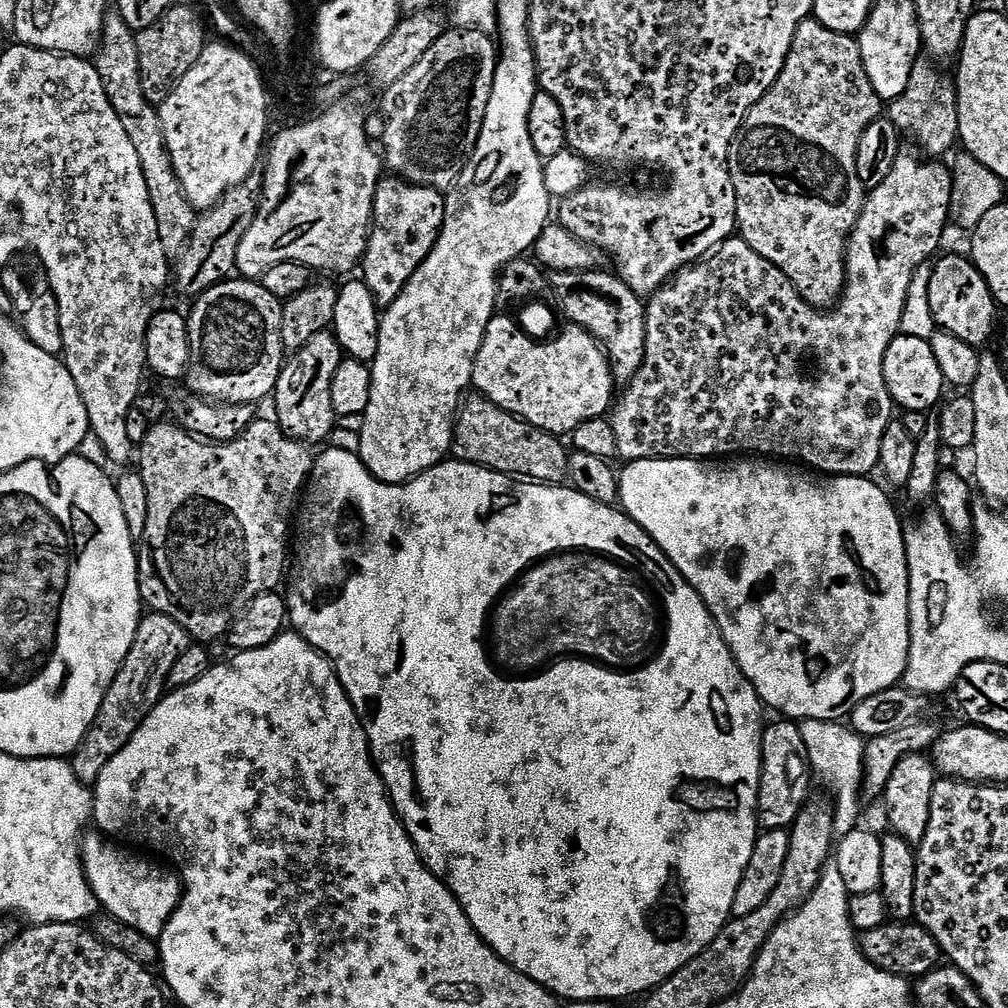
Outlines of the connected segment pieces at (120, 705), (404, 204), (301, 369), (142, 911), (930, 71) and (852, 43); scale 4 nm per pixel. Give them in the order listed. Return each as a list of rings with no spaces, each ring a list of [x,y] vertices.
[[[164,612],[141,615],[130,654],[126,654],[114,682],[106,690],[98,718],[94,718],[86,738],[70,757],[78,782],[95,785],[102,770],[106,770],[106,762],[110,762],[110,758],[114,758],[114,754],[126,746],[126,742],[138,730],[140,721],[148,717],[153,706],[165,695],[170,669],[187,650],[189,643],[188,631],[180,625],[175,615],[167,616]]]
[[[384,178],[377,183],[372,226],[362,261],[362,279],[377,309],[386,309],[396,301],[435,246],[444,225],[445,199],[441,189],[411,184],[409,180]]]
[[[331,331],[314,334],[314,338],[287,357],[276,383],[274,419],[289,436],[316,446],[319,440],[331,434],[338,417],[330,402],[330,382],[334,380],[334,370],[338,370],[341,359],[340,343]]]
[[[92,830],[83,837],[80,846],[80,860],[84,864],[84,877],[88,880],[92,892],[96,895],[96,903],[107,915],[126,922],[126,926],[134,926],[134,930],[142,930],[142,934],[153,938],[159,938],[166,922],[174,914],[174,910],[180,905],[182,885],[179,875],[171,867],[149,858],[147,855],[135,856],[123,843]]]
[[[932,58],[917,60],[914,70],[910,70],[910,82],[906,82],[906,90],[886,108],[887,119],[892,120],[907,139],[909,136],[917,144],[915,147],[928,158],[944,158],[952,147],[957,147],[960,139],[956,81],[939,67],[943,68]]]
[[[815,18],[803,20],[794,34],[794,42],[790,46],[790,54],[782,66],[782,74],[770,86],[768,93],[764,95],[756,105],[748,112],[744,125],[740,127],[740,133],[736,141],[732,143],[732,149],[728,155],[728,165],[732,175],[732,185],[736,195],[736,222],[739,235],[749,244],[762,258],[770,263],[776,264],[786,278],[798,290],[798,294],[810,306],[821,310],[831,310],[840,303],[840,297],[844,295],[844,281],[846,273],[844,270],[844,258],[848,251],[848,238],[856,229],[858,218],[864,209],[866,189],[858,178],[858,166],[856,155],[858,154],[858,142],[862,142],[862,134],[866,134],[866,126],[881,119],[882,101],[880,96],[870,86],[870,78],[866,78],[866,66],[862,66],[862,54],[860,53],[860,42],[855,35],[847,36],[841,32],[830,30],[822,26]]]

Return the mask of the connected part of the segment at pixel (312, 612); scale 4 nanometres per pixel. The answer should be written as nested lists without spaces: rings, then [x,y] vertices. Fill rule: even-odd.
[[[328,448],[328,449],[326,449],[326,450],[325,450],[325,452],[324,452],[324,453],[322,453],[322,454],[321,454],[321,456],[320,456],[320,453],[319,453],[319,455],[317,455],[317,456],[316,456],[316,457],[315,457],[315,460],[314,460],[314,463],[313,463],[313,465],[312,465],[312,474],[311,474],[311,476],[309,476],[309,478],[308,478],[308,482],[307,482],[307,485],[306,485],[306,499],[305,499],[305,500],[304,500],[304,501],[303,501],[303,504],[304,504],[304,513],[302,513],[302,514],[301,514],[301,516],[300,516],[300,524],[301,524],[301,528],[300,528],[300,541],[298,541],[298,542],[297,542],[297,544],[296,544],[296,541],[295,541],[295,544],[294,544],[294,559],[293,559],[293,560],[292,560],[292,561],[291,561],[291,564],[290,564],[290,575],[289,575],[289,576],[288,576],[288,577],[287,577],[287,580],[286,580],[286,588],[287,588],[287,584],[288,584],[288,592],[287,592],[287,591],[286,591],[286,603],[287,603],[287,605],[288,605],[288,619],[289,619],[289,621],[290,621],[290,624],[291,624],[291,627],[292,627],[292,628],[293,628],[293,629],[294,629],[294,631],[295,631],[295,633],[296,633],[296,635],[297,635],[297,636],[300,636],[300,637],[301,637],[301,638],[302,638],[302,639],[304,639],[304,640],[305,640],[305,641],[306,641],[306,643],[307,643],[307,644],[309,644],[309,645],[310,645],[310,646],[314,646],[314,647],[315,647],[315,648],[317,648],[317,649],[318,649],[318,650],[319,650],[319,652],[321,652],[321,653],[322,653],[322,655],[323,655],[323,656],[327,656],[327,657],[328,657],[328,660],[329,660],[329,662],[330,662],[330,663],[331,663],[331,664],[332,664],[332,665],[333,665],[333,666],[334,666],[334,670],[335,670],[335,671],[336,671],[336,673],[337,673],[337,674],[338,674],[338,678],[339,678],[339,679],[340,679],[340,681],[341,681],[341,682],[342,682],[342,686],[343,686],[343,687],[344,687],[344,689],[345,689],[345,690],[346,690],[346,694],[347,694],[347,695],[348,695],[348,697],[349,697],[349,698],[350,698],[350,702],[351,702],[351,703],[352,703],[352,705],[353,705],[353,706],[354,706],[354,710],[355,710],[355,711],[356,711],[356,713],[357,713],[357,714],[358,714],[358,718],[359,718],[359,719],[360,719],[360,721],[361,721],[361,722],[362,722],[362,726],[363,726],[363,727],[364,727],[364,733],[365,733],[365,734],[366,734],[366,738],[367,738],[367,739],[368,739],[368,751],[369,751],[369,752],[371,752],[371,754],[372,754],[372,763],[373,763],[373,764],[375,764],[375,765],[376,765],[376,773],[378,773],[378,774],[379,774],[379,775],[380,775],[380,780],[381,780],[381,782],[383,782],[383,784],[384,784],[384,788],[385,788],[385,789],[386,789],[386,790],[387,790],[387,792],[388,792],[388,798],[389,798],[389,800],[391,800],[391,801],[392,801],[392,807],[393,807],[393,808],[395,808],[395,809],[396,809],[396,814],[397,814],[397,816],[399,816],[399,817],[400,817],[400,820],[401,820],[401,822],[403,822],[403,823],[404,823],[404,828],[405,828],[405,829],[406,829],[406,830],[407,830],[407,831],[408,831],[408,837],[409,837],[409,838],[411,838],[411,839],[412,839],[412,844],[413,844],[413,846],[415,846],[415,847],[416,847],[416,849],[417,849],[417,850],[418,850],[418,854],[419,854],[419,855],[420,855],[420,856],[421,856],[421,858],[422,858],[422,859],[423,859],[423,860],[424,860],[424,865],[426,865],[426,867],[427,867],[427,868],[428,868],[428,869],[430,869],[430,870],[431,870],[431,871],[432,871],[432,873],[434,873],[434,875],[435,875],[435,876],[436,876],[436,877],[437,877],[437,878],[439,878],[439,879],[440,879],[440,880],[443,880],[443,881],[444,881],[444,883],[445,883],[445,884],[447,884],[447,886],[448,886],[448,889],[449,889],[449,890],[451,890],[451,892],[452,892],[452,893],[453,893],[453,894],[454,894],[454,898],[455,898],[455,899],[456,899],[456,900],[457,900],[457,902],[459,902],[459,903],[460,903],[460,905],[461,905],[461,906],[462,906],[462,910],[463,910],[463,911],[464,911],[464,913],[465,913],[465,914],[466,914],[466,918],[467,918],[467,919],[468,919],[468,921],[469,921],[469,922],[470,922],[470,923],[471,923],[471,924],[472,924],[472,925],[473,925],[473,926],[474,926],[474,930],[475,930],[475,931],[476,931],[476,933],[478,933],[478,935],[480,935],[480,937],[481,937],[481,938],[483,938],[483,940],[485,940],[485,941],[486,941],[486,942],[487,942],[487,943],[488,943],[488,945],[489,945],[489,946],[490,946],[490,947],[492,947],[492,949],[494,949],[494,951],[495,951],[495,952],[496,952],[496,953],[497,953],[497,954],[499,954],[499,956],[500,956],[500,957],[502,957],[502,959],[503,959],[503,960],[505,960],[505,962],[507,962],[507,963],[508,963],[508,965],[510,965],[510,967],[511,967],[511,968],[516,968],[516,969],[517,969],[517,970],[519,970],[519,972],[520,972],[520,973],[522,973],[522,975],[523,975],[523,976],[529,976],[529,978],[531,978],[531,979],[532,979],[532,980],[533,980],[533,981],[534,981],[534,982],[538,982],[538,983],[539,983],[539,984],[541,984],[541,985],[542,985],[542,987],[543,987],[543,988],[545,988],[545,990],[546,990],[546,991],[547,991],[547,992],[550,992],[550,993],[552,993],[552,995],[553,995],[553,996],[555,996],[555,997],[557,997],[557,998],[559,998],[559,999],[560,999],[560,1000],[561,1000],[561,1001],[564,1001],[564,1000],[565,1000],[565,1002],[568,1002],[568,1001],[574,1001],[574,1000],[607,1000],[607,1001],[609,1001],[609,1002],[615,1002],[615,1000],[624,1000],[624,999],[626,999],[626,998],[627,998],[627,996],[636,996],[636,995],[638,995],[638,994],[639,994],[639,992],[641,992],[641,994],[647,994],[647,993],[649,993],[649,992],[651,992],[651,991],[652,991],[652,989],[653,989],[653,988],[657,988],[657,987],[658,987],[658,985],[660,985],[660,983],[661,983],[661,982],[662,982],[662,981],[664,981],[664,980],[668,980],[668,979],[670,979],[670,978],[671,978],[671,976],[672,976],[672,975],[673,975],[673,974],[675,974],[675,972],[677,972],[677,971],[678,971],[678,970],[682,970],[682,966],[686,966],[686,962],[690,962],[690,961],[691,961],[691,960],[692,960],[692,959],[694,959],[694,958],[695,958],[695,956],[697,956],[697,955],[698,955],[698,954],[702,954],[702,950],[706,950],[706,946],[710,946],[710,942],[714,942],[714,938],[718,938],[718,934],[719,934],[719,933],[720,933],[720,931],[721,931],[721,930],[723,930],[723,929],[724,929],[724,927],[725,927],[725,926],[727,926],[727,924],[728,924],[728,921],[729,921],[729,919],[730,919],[730,917],[731,917],[731,916],[732,916],[732,907],[733,907],[733,906],[734,906],[734,894],[738,894],[738,882],[742,882],[742,874],[743,874],[743,873],[744,873],[744,871],[745,871],[745,870],[746,870],[746,866],[747,866],[747,865],[748,865],[748,863],[749,863],[749,862],[750,862],[750,854],[754,854],[754,846],[755,846],[755,845],[756,845],[756,837],[757,837],[757,835],[758,835],[758,821],[757,821],[757,818],[756,818],[756,803],[757,803],[757,802],[758,802],[758,790],[759,790],[759,789],[760,789],[760,767],[761,767],[761,766],[762,766],[762,746],[761,746],[761,745],[760,745],[760,737],[761,737],[761,735],[762,735],[762,723],[761,723],[761,724],[760,724],[760,708],[761,708],[761,709],[762,709],[762,701],[761,701],[761,699],[760,699],[760,695],[759,695],[759,694],[757,694],[757,692],[756,692],[756,691],[755,691],[755,690],[754,690],[754,686],[753,686],[753,685],[752,685],[752,683],[750,683],[750,682],[749,682],[749,681],[748,681],[748,679],[747,679],[747,678],[746,678],[746,674],[745,674],[745,673],[744,673],[744,671],[743,671],[743,670],[741,670],[741,668],[740,668],[740,667],[739,667],[739,666],[738,666],[738,662],[737,662],[737,661],[736,661],[736,659],[735,659],[735,658],[734,658],[734,654],[733,654],[733,653],[732,653],[732,651],[731,651],[731,650],[730,650],[730,646],[729,646],[729,645],[728,645],[728,644],[727,644],[727,643],[726,643],[726,642],[725,642],[725,641],[724,641],[724,636],[723,636],[723,634],[722,634],[722,633],[721,633],[721,632],[720,632],[720,627],[718,627],[718,625],[717,625],[717,624],[716,624],[716,620],[715,620],[715,618],[714,618],[714,617],[712,617],[712,615],[711,615],[711,614],[710,614],[710,610],[709,610],[709,609],[708,609],[708,608],[707,608],[707,606],[706,606],[706,605],[705,605],[705,604],[704,604],[704,603],[703,603],[703,602],[702,602],[702,598],[701,598],[701,597],[700,597],[700,596],[699,596],[699,595],[698,595],[698,593],[696,593],[696,591],[695,591],[695,590],[694,590],[694,589],[692,589],[692,587],[690,587],[690,586],[689,586],[689,585],[688,585],[688,584],[687,584],[687,583],[686,583],[686,582],[685,582],[685,581],[684,581],[684,575],[683,575],[683,574],[682,574],[682,573],[680,573],[680,571],[679,571],[679,570],[678,570],[678,569],[677,569],[677,568],[675,568],[675,567],[674,567],[674,566],[673,566],[673,564],[672,564],[672,563],[670,563],[670,562],[669,562],[669,560],[668,560],[668,556],[667,556],[667,555],[666,555],[666,554],[665,554],[665,553],[664,553],[664,551],[663,551],[663,550],[661,550],[661,548],[659,548],[659,546],[657,546],[657,544],[656,544],[656,543],[654,543],[654,541],[652,541],[652,540],[651,540],[651,539],[650,539],[650,537],[648,537],[648,535],[647,535],[647,534],[646,534],[646,533],[644,533],[644,532],[643,532],[643,530],[642,530],[642,529],[641,529],[641,528],[639,528],[639,527],[638,527],[638,526],[637,526],[637,524],[636,524],[636,523],[634,523],[634,522],[633,522],[633,520],[631,520],[631,518],[629,518],[629,517],[628,517],[628,514],[627,514],[627,512],[625,512],[625,511],[623,511],[623,510],[621,510],[621,509],[620,509],[620,508],[619,508],[619,507],[616,507],[616,506],[613,506],[613,505],[611,505],[611,504],[599,504],[599,503],[598,503],[598,502],[594,502],[594,498],[586,498],[586,494],[582,494],[582,493],[581,493],[581,492],[578,492],[578,491],[576,491],[576,489],[575,489],[575,488],[573,488],[573,487],[571,487],[571,486],[553,486],[553,485],[550,485],[550,484],[538,484],[538,483],[535,483],[535,482],[521,482],[521,481],[520,481],[520,480],[519,480],[519,479],[516,479],[516,478],[513,478],[513,477],[511,477],[511,476],[503,476],[503,474],[501,474],[501,473],[500,473],[500,472],[491,472],[491,471],[490,471],[490,469],[489,469],[489,468],[480,468],[480,467],[479,467],[479,466],[477,466],[477,465],[476,465],[476,464],[465,464],[465,463],[464,463],[464,461],[462,461],[462,460],[457,460],[457,459],[455,459],[455,458],[452,458],[452,459],[449,459],[449,460],[448,460],[448,461],[447,461],[447,462],[441,462],[441,463],[438,463],[438,464],[435,464],[435,466],[433,466],[433,468],[431,468],[431,469],[430,469],[430,470],[426,470],[426,471],[425,471],[425,472],[424,472],[424,473],[423,473],[423,474],[422,474],[422,475],[421,475],[421,476],[414,476],[414,477],[412,477],[412,479],[411,479],[411,480],[409,480],[409,481],[407,481],[407,482],[405,482],[405,483],[402,483],[402,484],[384,484],[384,483],[383,483],[383,482],[381,482],[381,480],[379,480],[379,479],[378,479],[378,477],[377,477],[377,476],[374,476],[374,475],[373,475],[373,474],[372,474],[372,472],[371,472],[371,470],[369,470],[369,469],[368,469],[368,468],[367,468],[367,466],[365,466],[365,464],[363,464],[363,463],[362,463],[362,462],[361,462],[361,460],[360,460],[360,457],[359,457],[359,455],[357,455],[357,453],[356,453],[356,452],[355,452],[355,451],[352,451],[352,452],[347,452],[347,450],[346,450],[346,449],[344,449],[344,448]]]

